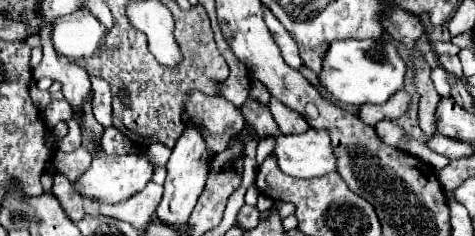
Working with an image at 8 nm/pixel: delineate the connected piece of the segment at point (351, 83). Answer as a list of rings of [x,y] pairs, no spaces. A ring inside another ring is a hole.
[[[338,39],[322,57],[322,71],[318,73],[320,85],[344,105],[384,103],[390,95],[404,87],[406,61],[398,53],[398,43],[382,39]]]

